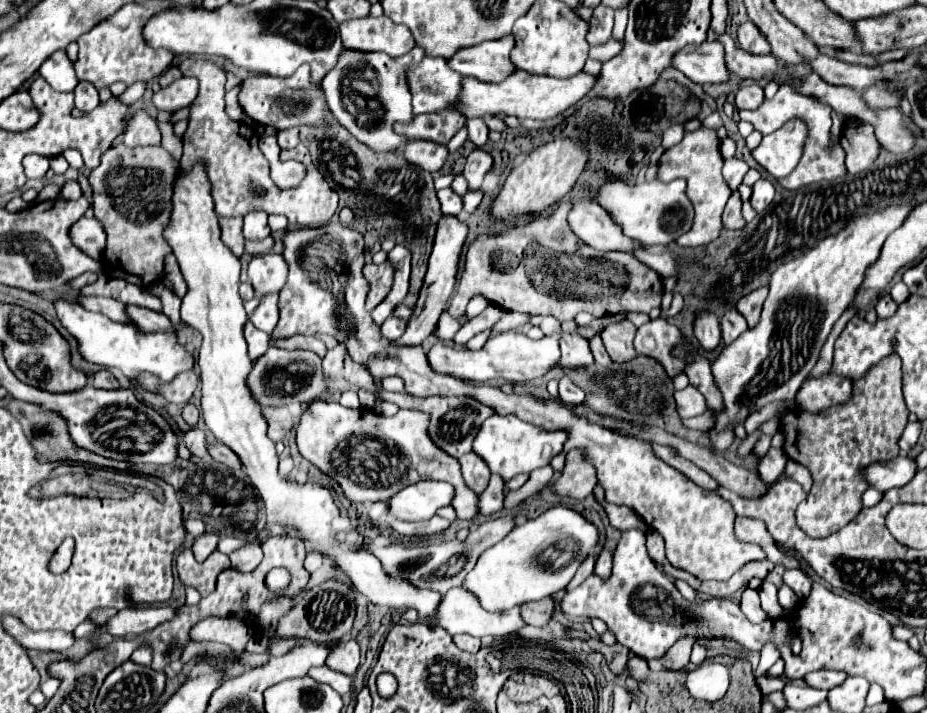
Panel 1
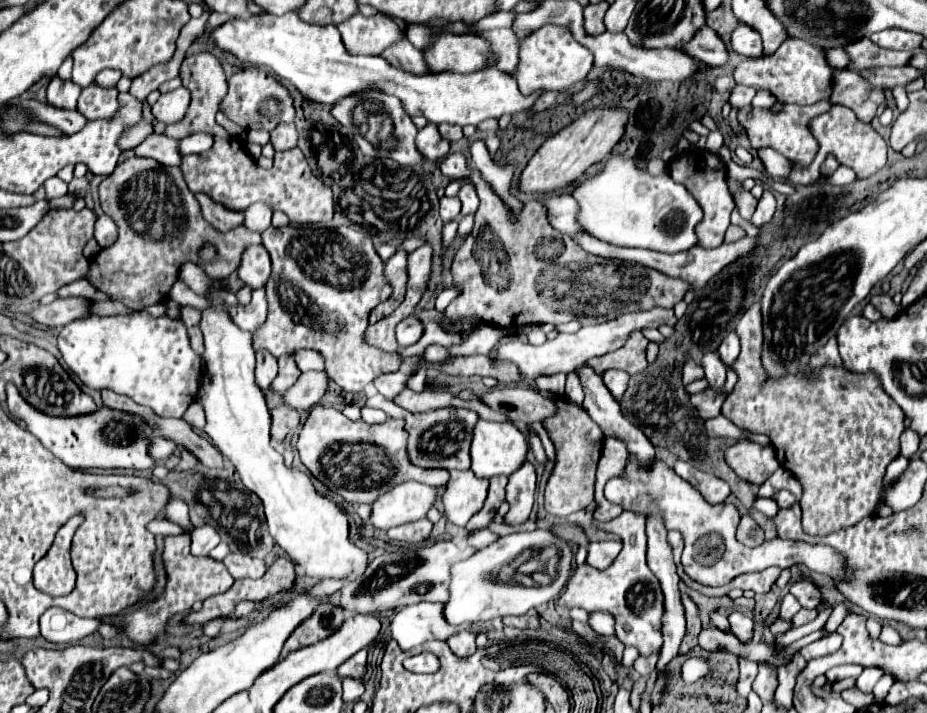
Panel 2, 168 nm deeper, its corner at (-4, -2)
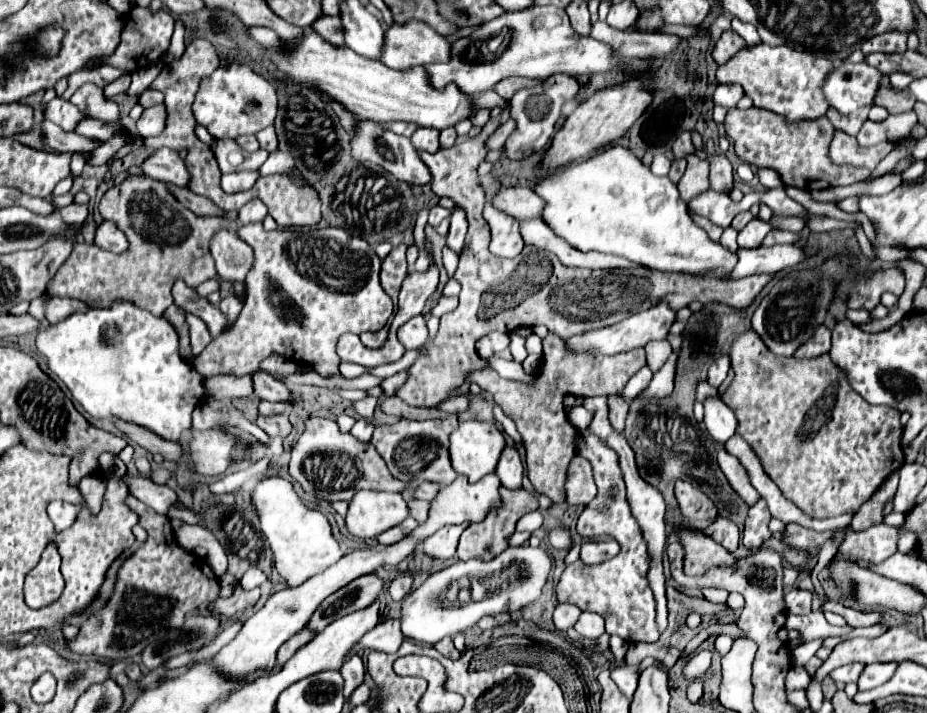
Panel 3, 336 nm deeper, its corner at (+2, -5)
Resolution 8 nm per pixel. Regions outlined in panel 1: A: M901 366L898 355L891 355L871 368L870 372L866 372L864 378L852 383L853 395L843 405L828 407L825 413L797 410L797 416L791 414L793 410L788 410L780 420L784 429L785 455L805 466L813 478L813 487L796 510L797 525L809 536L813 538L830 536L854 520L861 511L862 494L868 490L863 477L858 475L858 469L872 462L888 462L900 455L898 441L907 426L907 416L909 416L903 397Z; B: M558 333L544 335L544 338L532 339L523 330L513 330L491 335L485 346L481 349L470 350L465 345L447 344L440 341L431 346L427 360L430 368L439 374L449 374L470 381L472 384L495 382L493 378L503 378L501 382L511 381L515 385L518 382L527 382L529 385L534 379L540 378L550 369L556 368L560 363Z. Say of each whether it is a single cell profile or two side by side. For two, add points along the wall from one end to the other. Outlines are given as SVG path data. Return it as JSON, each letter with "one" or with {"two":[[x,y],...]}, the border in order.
{"A":"one","B":"one"}

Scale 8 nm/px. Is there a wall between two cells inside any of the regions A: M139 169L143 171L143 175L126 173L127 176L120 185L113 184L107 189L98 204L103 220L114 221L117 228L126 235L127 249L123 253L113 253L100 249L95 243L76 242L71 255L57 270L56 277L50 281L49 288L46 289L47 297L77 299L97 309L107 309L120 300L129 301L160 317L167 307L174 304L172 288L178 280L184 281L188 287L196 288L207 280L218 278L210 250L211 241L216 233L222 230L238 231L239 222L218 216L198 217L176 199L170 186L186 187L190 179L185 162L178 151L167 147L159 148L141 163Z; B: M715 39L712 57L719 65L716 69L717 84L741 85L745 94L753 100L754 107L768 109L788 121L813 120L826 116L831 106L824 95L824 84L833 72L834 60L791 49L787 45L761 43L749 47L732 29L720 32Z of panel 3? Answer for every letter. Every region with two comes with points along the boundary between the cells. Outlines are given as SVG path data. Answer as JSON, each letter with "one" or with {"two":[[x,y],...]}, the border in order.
{"A":{"two":[[143,174],[164,180],[170,185]]},"B":{"two":[[747,46],[733,55],[719,66]]}}

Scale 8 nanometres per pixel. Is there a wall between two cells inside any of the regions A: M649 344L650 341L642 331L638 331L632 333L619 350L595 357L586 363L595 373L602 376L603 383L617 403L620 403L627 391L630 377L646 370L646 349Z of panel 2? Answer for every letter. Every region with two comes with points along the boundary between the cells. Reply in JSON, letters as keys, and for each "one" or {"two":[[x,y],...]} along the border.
{"A":{"two":[[602,375],[607,369],[613,368],[623,370],[629,377]]}}

